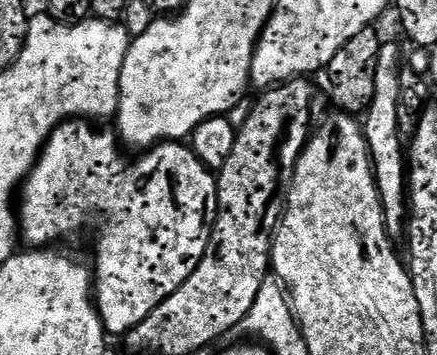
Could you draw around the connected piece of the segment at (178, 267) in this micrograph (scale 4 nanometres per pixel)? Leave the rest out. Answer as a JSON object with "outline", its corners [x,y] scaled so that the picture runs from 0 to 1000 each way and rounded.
{"outline":[[[167,332],[146,341],[135,361],[121,372],[110,403],[101,408],[101,425],[92,431],[82,470],[64,490],[64,504],[50,521],[50,538],[41,552],[41,620],[50,634],[50,676],[64,693],[119,693],[126,676],[137,676],[144,665],[174,665],[190,642],[220,642],[220,755],[215,744],[215,854],[229,885],[229,904],[238,910],[240,938],[256,935],[268,952],[281,949],[307,918],[316,918],[316,907],[325,907],[336,890],[362,865],[373,845],[389,839],[389,828],[398,828],[398,817],[407,817],[407,806],[416,806],[416,794],[426,794],[426,783],[435,783],[435,772],[444,772],[444,761],[453,749],[453,738],[471,715],[474,693],[467,687],[478,659],[467,651],[467,620],[458,620],[458,597],[467,597],[467,575],[458,575],[458,518],[467,518],[467,530],[476,530],[476,507],[458,507],[458,496],[467,496],[476,473],[460,459],[455,442],[442,431],[437,414],[423,411],[407,400],[407,445],[426,445],[412,462],[412,485],[398,485],[403,493],[403,569],[389,546],[389,524],[380,530],[343,530],[343,513],[330,513],[330,501],[320,501],[320,479],[297,479],[297,456],[293,456],[293,485],[288,485],[288,456],[279,456],[275,445],[277,408],[270,403],[270,383],[263,369],[220,372],[220,361],[208,335]]]}

